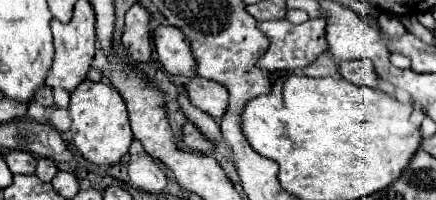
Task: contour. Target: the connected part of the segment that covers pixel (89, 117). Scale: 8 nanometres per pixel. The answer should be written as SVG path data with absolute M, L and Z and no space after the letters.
M84 80L82 84L78 84L76 90L70 92L70 118L72 118L72 126L70 126L70 134L72 134L72 142L78 148L78 152L94 162L94 164L116 164L120 162L120 158L128 152L134 136L128 124L128 112L126 112L126 104L122 100L122 96L116 92L116 88L108 86L106 82L92 82L92 80Z

